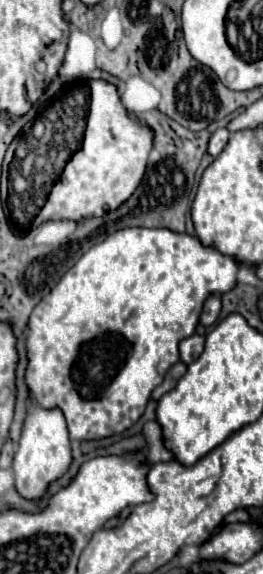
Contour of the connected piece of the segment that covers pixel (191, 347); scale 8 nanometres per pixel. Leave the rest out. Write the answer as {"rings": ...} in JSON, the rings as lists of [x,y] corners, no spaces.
{"rings":[[[192,334],[190,338],[184,338],[180,342],[180,360],[184,364],[192,364],[204,350],[204,338],[198,334]]]}

